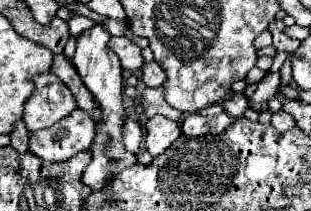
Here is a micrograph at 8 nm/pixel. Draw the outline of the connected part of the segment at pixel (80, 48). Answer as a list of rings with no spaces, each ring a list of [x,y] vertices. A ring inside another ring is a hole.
[[[95,25],[93,29],[77,37],[77,51],[73,57],[77,75],[81,77],[83,85],[89,89],[95,105],[101,109],[101,117],[95,119],[95,139],[89,147],[91,163],[87,165],[81,177],[81,181],[87,187],[91,187],[91,193],[99,193],[105,187],[109,187],[111,181],[119,175],[119,171],[123,171],[125,167],[137,161],[137,157],[129,153],[123,143],[123,125],[127,121],[125,109],[123,109],[123,69],[117,55],[113,55],[113,51],[107,49],[109,39],[111,35],[107,33],[107,29],[103,29],[101,25]]]

